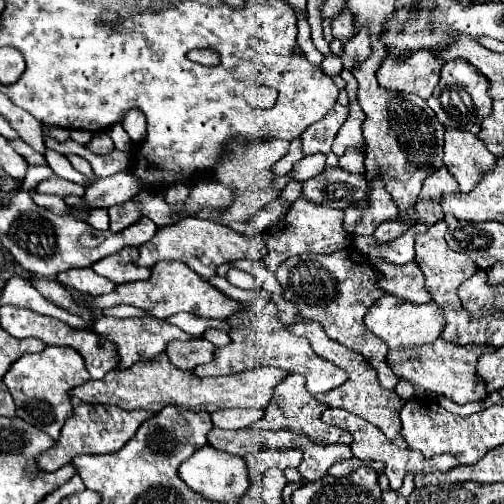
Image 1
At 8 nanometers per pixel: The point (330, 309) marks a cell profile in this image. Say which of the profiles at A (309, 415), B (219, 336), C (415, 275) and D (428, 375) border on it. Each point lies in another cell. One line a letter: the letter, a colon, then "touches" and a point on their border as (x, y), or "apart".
A: apart
B: apart
C: touches (377, 278)
D: touches (390, 366)

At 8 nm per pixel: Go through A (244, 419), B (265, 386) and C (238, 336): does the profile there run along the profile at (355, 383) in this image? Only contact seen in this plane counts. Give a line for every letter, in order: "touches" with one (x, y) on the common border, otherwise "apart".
A: apart
B: apart
C: touches (322, 358)

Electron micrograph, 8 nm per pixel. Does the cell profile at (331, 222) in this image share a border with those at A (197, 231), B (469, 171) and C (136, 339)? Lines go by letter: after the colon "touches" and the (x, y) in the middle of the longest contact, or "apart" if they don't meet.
A: touches (266, 253)
B: apart
C: apart

